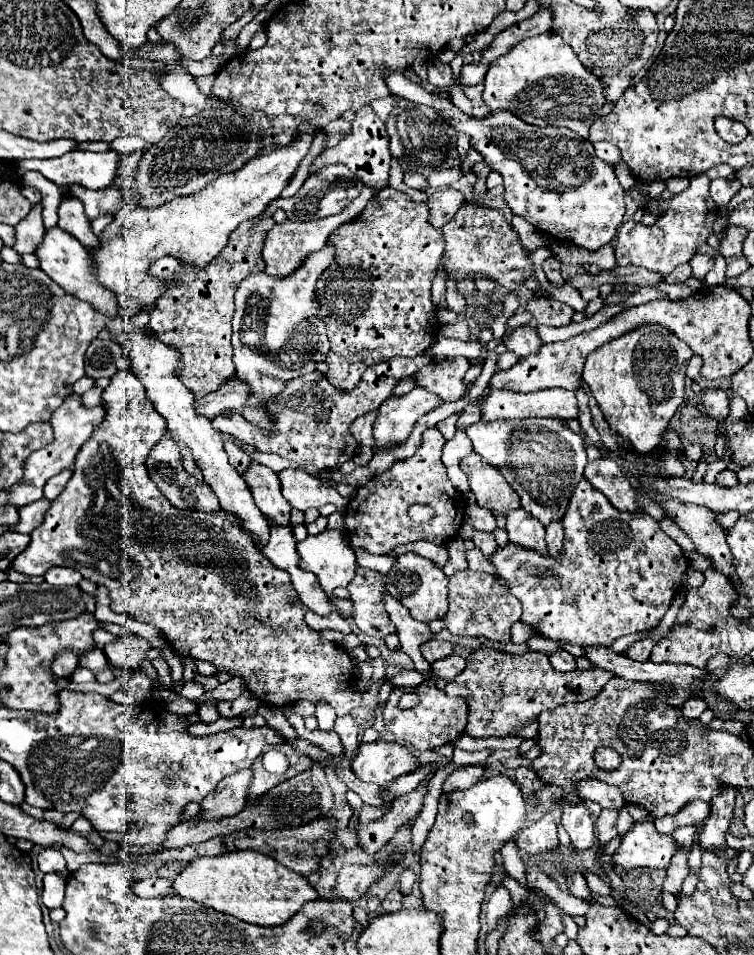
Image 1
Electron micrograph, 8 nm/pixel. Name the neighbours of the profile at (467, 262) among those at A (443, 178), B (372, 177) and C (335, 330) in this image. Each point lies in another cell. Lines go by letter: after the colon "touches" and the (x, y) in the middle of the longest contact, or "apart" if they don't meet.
A: apart
B: apart
C: touches (444, 247)

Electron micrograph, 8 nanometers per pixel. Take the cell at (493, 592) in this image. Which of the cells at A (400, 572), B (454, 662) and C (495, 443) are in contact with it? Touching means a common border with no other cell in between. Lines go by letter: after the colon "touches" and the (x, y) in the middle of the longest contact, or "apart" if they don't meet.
A: touches (447, 598)
B: apart
C: apart

